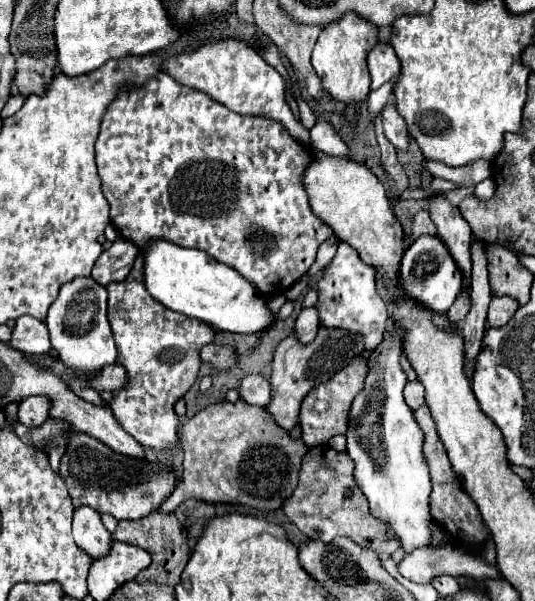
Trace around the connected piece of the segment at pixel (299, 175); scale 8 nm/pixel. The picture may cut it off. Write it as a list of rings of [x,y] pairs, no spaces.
[[[159,72],[155,78],[151,78],[145,86],[123,90],[117,96],[117,100],[109,106],[107,114],[103,116],[101,134],[97,138],[95,150],[97,150],[97,156],[95,156],[97,158],[97,168],[99,168],[101,182],[103,182],[103,194],[109,202],[109,206],[111,206],[111,224],[119,230],[119,234],[125,240],[133,242],[139,250],[147,248],[149,240],[153,242],[153,240],[159,240],[159,238],[167,240],[167,242],[173,242],[173,244],[179,244],[183,248],[203,250],[211,258],[215,258],[217,262],[223,262],[223,264],[235,268],[241,276],[245,276],[247,280],[257,284],[259,292],[265,294],[265,296],[285,294],[289,290],[289,286],[293,286],[303,274],[307,274],[307,270],[315,262],[317,248],[327,238],[333,236],[333,230],[321,218],[317,218],[311,208],[307,208],[307,192],[305,192],[305,186],[301,184],[301,180],[303,180],[303,174],[309,168],[309,160],[311,160],[309,146],[295,140],[283,124],[279,124],[275,120],[247,118],[247,116],[235,114],[229,108],[225,108],[223,104],[211,100],[207,94],[177,84],[173,78],[169,78],[163,72]]]

